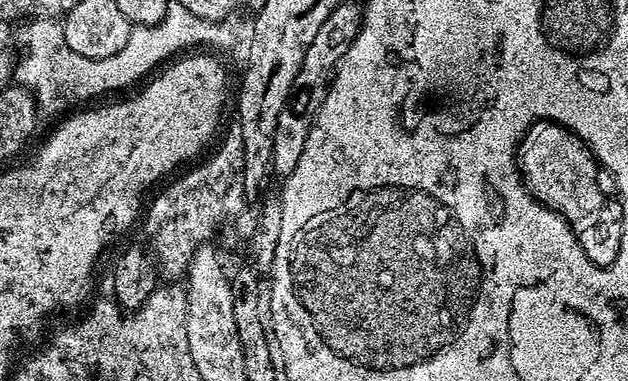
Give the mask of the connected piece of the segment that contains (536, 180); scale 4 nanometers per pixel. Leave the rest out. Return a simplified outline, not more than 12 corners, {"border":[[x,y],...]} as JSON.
{"border":[[536,122],[519,143],[523,185],[583,222],[602,208],[601,167],[566,126]]}

